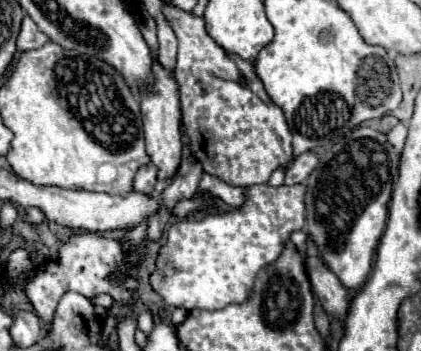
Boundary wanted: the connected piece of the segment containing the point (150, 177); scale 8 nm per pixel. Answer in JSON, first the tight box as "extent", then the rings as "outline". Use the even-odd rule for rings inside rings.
{"extent":[134,163,158,193],"outline":[[[148,163],[142,169],[138,169],[134,177],[134,189],[138,193],[152,193],[156,181],[158,181],[158,169],[154,163]]]}

